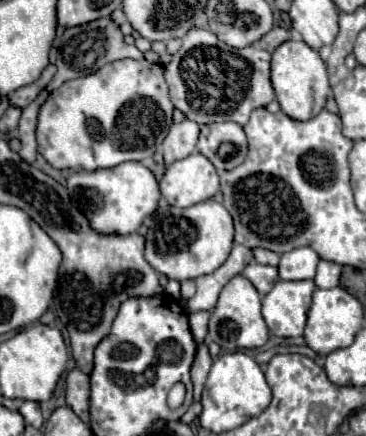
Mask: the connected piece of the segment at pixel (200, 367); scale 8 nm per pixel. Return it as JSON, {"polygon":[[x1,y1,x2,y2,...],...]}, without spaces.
{"polygon":[[199,349,197,355,195,355,195,361,193,361,193,367,191,367,193,401,195,403,199,403,199,399,201,399,201,391,203,391,203,385,205,385,205,379,207,379,207,373,209,373,211,363,213,363,213,359,209,357,207,349]]}

